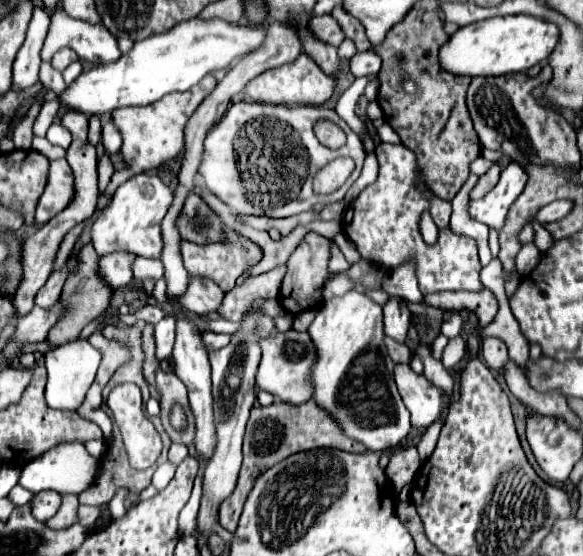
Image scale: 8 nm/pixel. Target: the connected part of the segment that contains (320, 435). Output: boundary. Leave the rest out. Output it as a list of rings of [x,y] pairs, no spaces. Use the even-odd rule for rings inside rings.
[[[273,402],[271,406],[255,404],[251,408],[251,416],[247,422],[247,432],[243,440],[243,466],[239,472],[237,488],[231,494],[231,498],[225,500],[225,504],[221,504],[221,526],[227,528],[229,532],[235,532],[249,488],[253,486],[253,480],[261,476],[261,472],[265,472],[265,468],[271,468],[273,464],[285,460],[287,456],[295,452],[311,450],[311,448],[325,448],[325,446],[345,450],[345,452],[357,452],[357,454],[367,450],[365,444],[347,438],[337,426],[337,422],[329,414],[319,410],[313,402],[305,402],[299,406],[283,404],[283,402]],[[293,428],[295,428],[295,440],[293,440]]]

